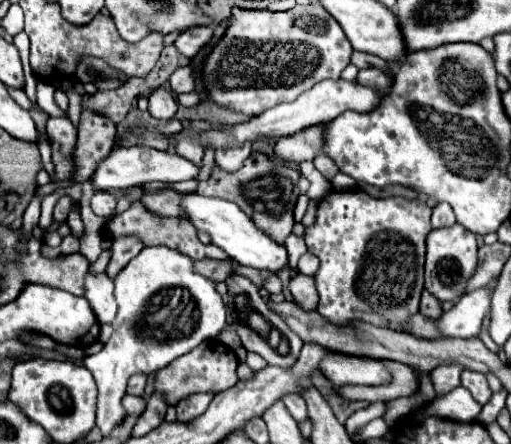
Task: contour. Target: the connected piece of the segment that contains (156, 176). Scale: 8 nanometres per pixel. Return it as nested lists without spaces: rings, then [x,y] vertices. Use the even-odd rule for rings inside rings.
[[[116,147],[110,151],[106,159],[98,163],[98,169],[90,177],[94,191],[112,191],[112,189],[130,189],[134,185],[144,185],[150,181],[162,181],[162,183],[176,183],[176,181],[188,181],[194,179],[198,173],[198,167],[176,153],[170,151],[158,151],[150,147]]]

